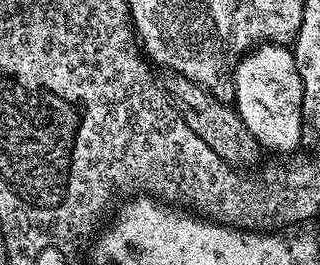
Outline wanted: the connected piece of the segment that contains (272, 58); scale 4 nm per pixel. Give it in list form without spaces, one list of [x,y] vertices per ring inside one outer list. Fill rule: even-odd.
[[[266,43],[250,59],[250,86],[247,87],[242,102],[237,102],[238,113],[263,150],[275,149],[278,153],[293,154],[302,141],[302,129],[304,130],[302,80],[293,52],[289,48]]]

